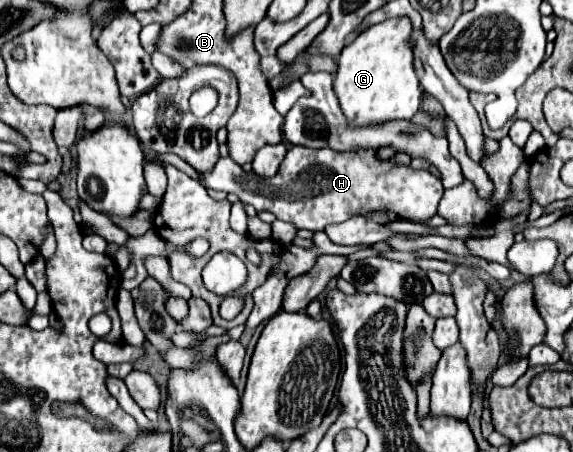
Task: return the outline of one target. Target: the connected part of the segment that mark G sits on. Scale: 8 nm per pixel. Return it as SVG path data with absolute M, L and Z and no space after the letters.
M393 17L371 25L353 43L343 47L337 65L333 87L343 113L353 125L411 119L419 111L423 89L413 67L411 19Z

